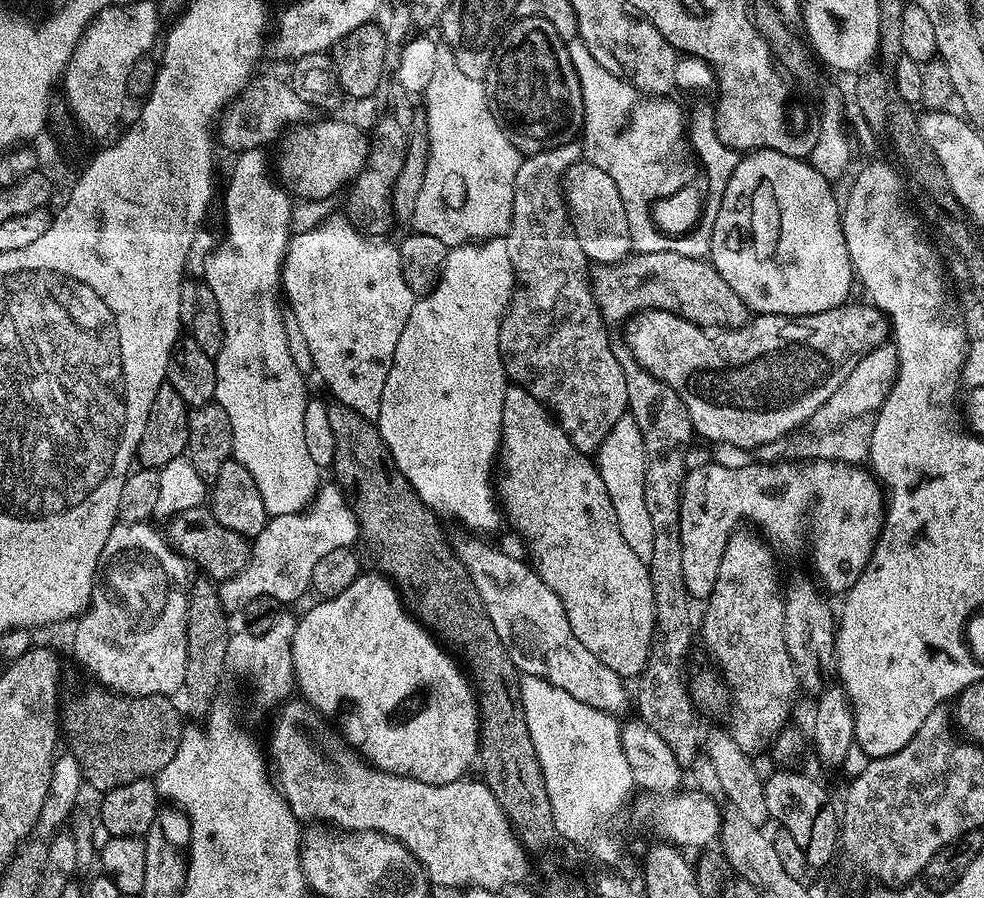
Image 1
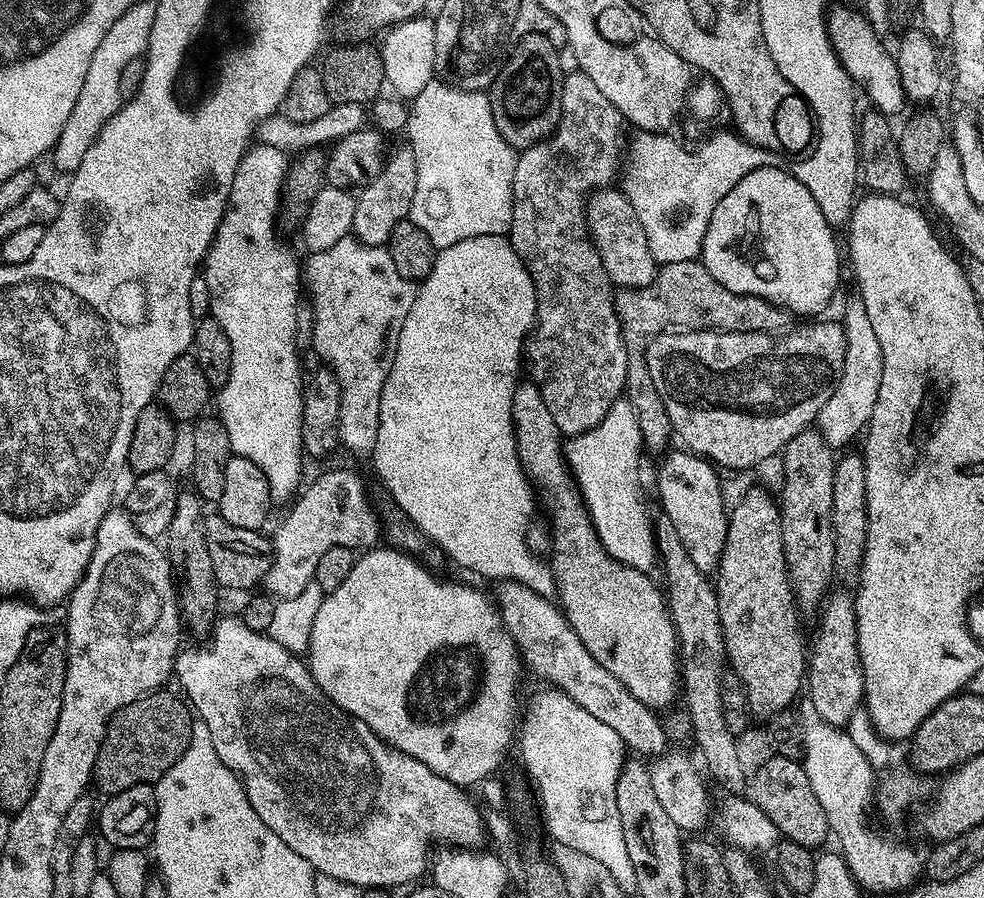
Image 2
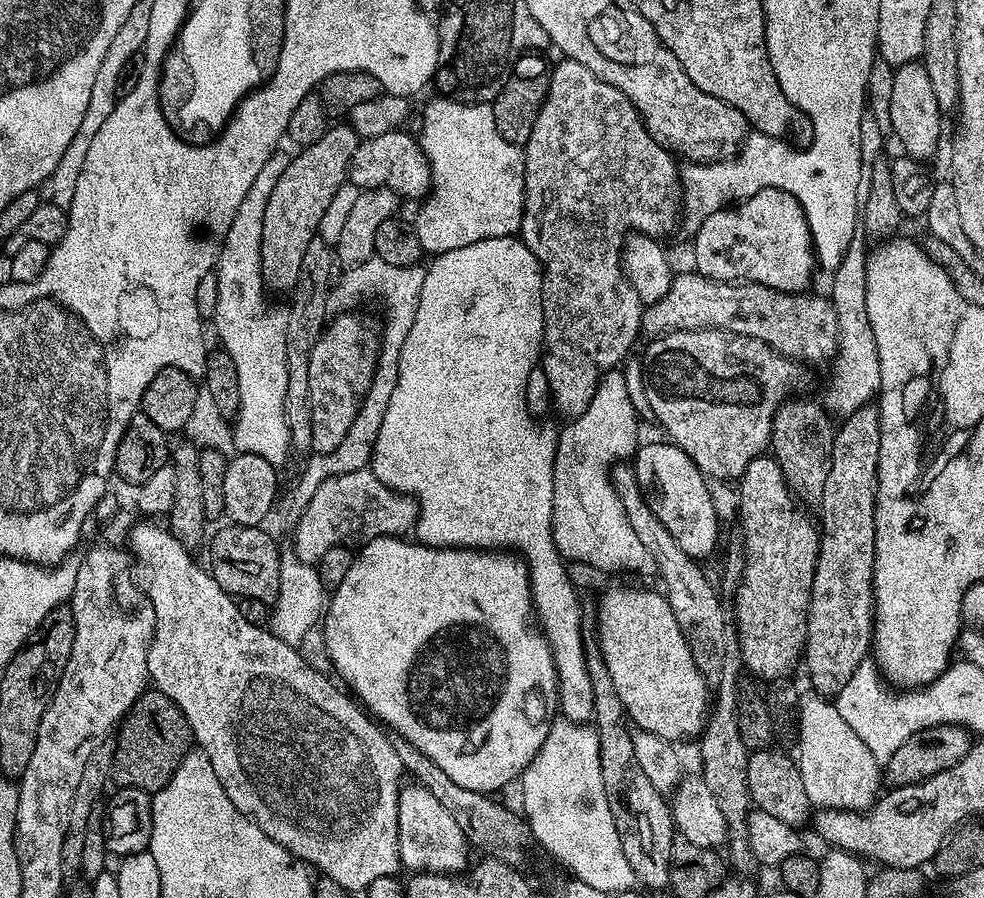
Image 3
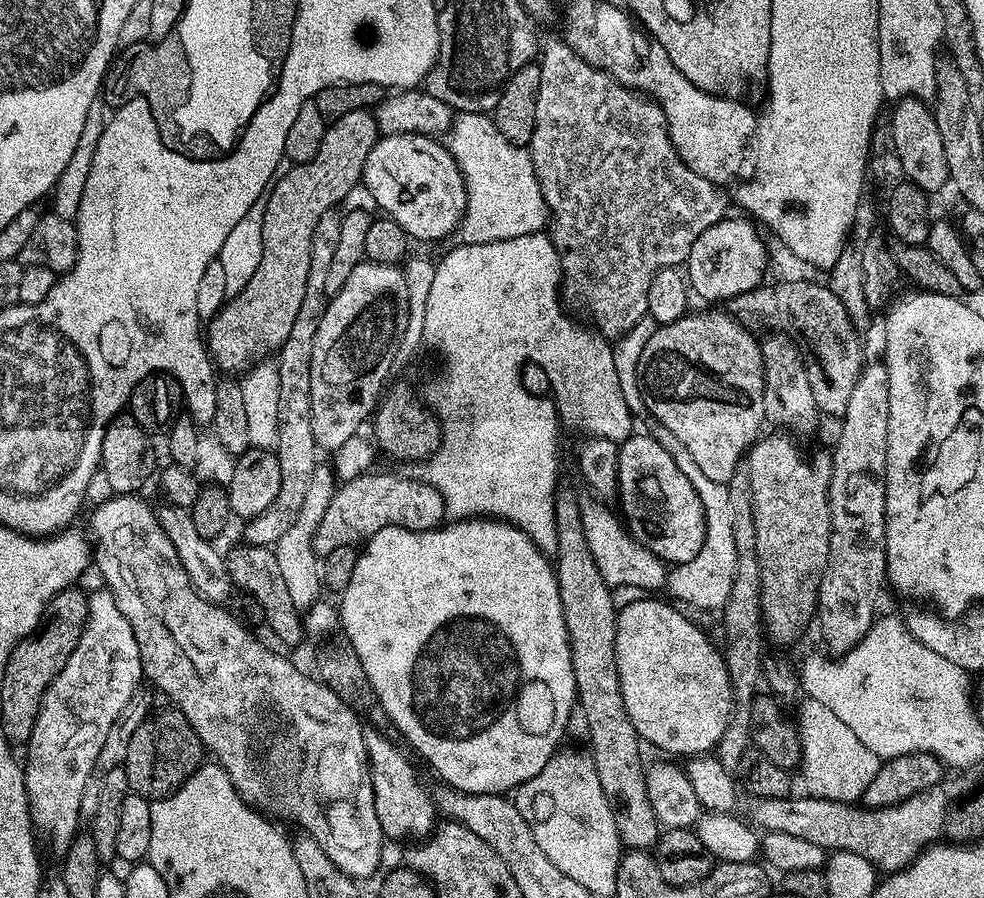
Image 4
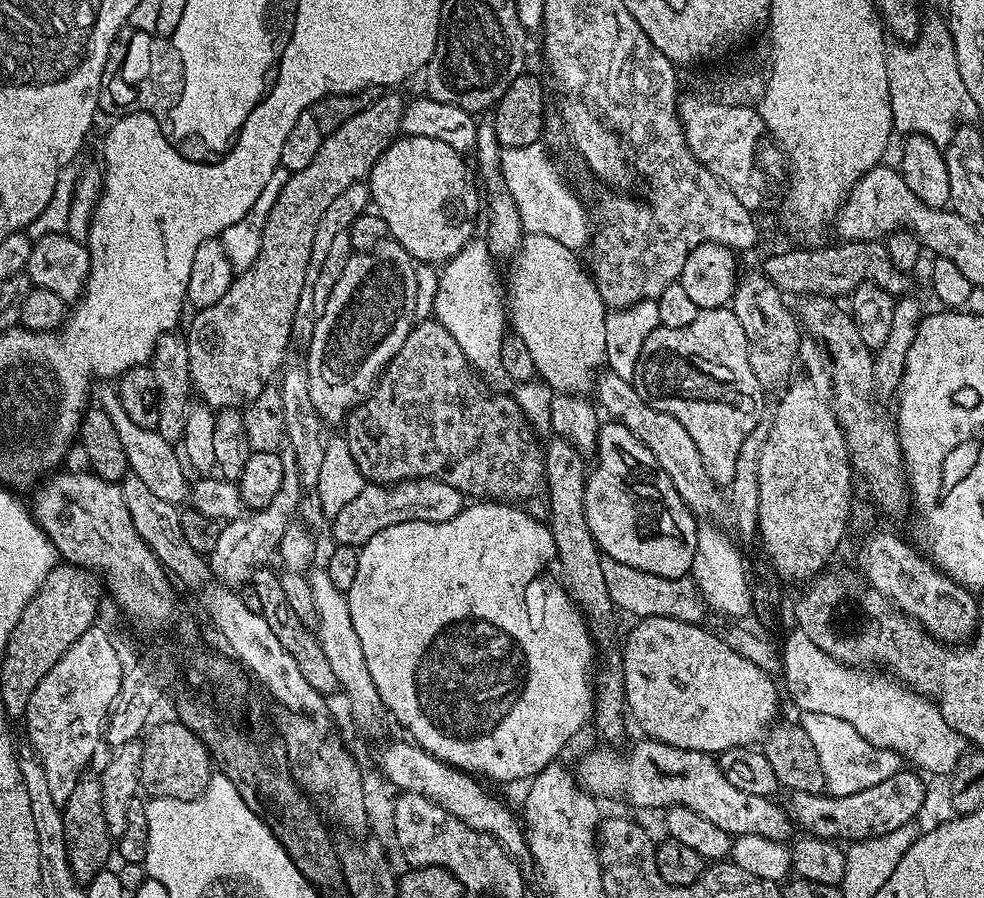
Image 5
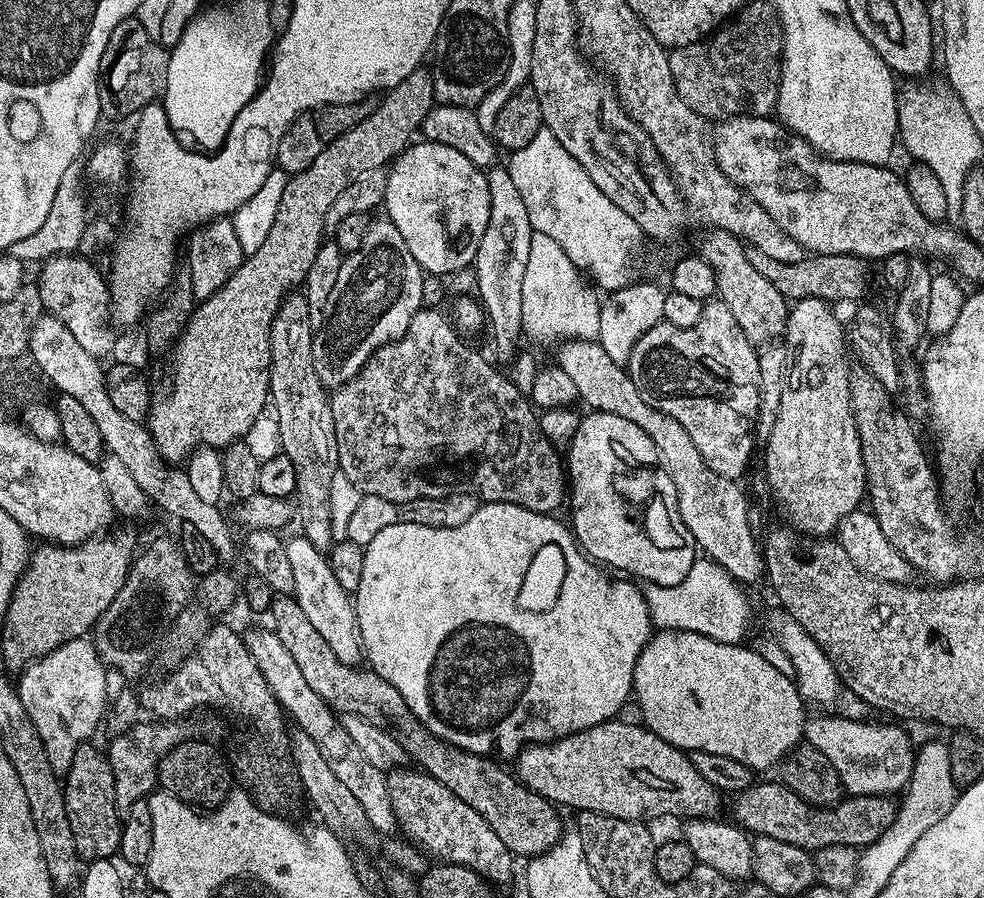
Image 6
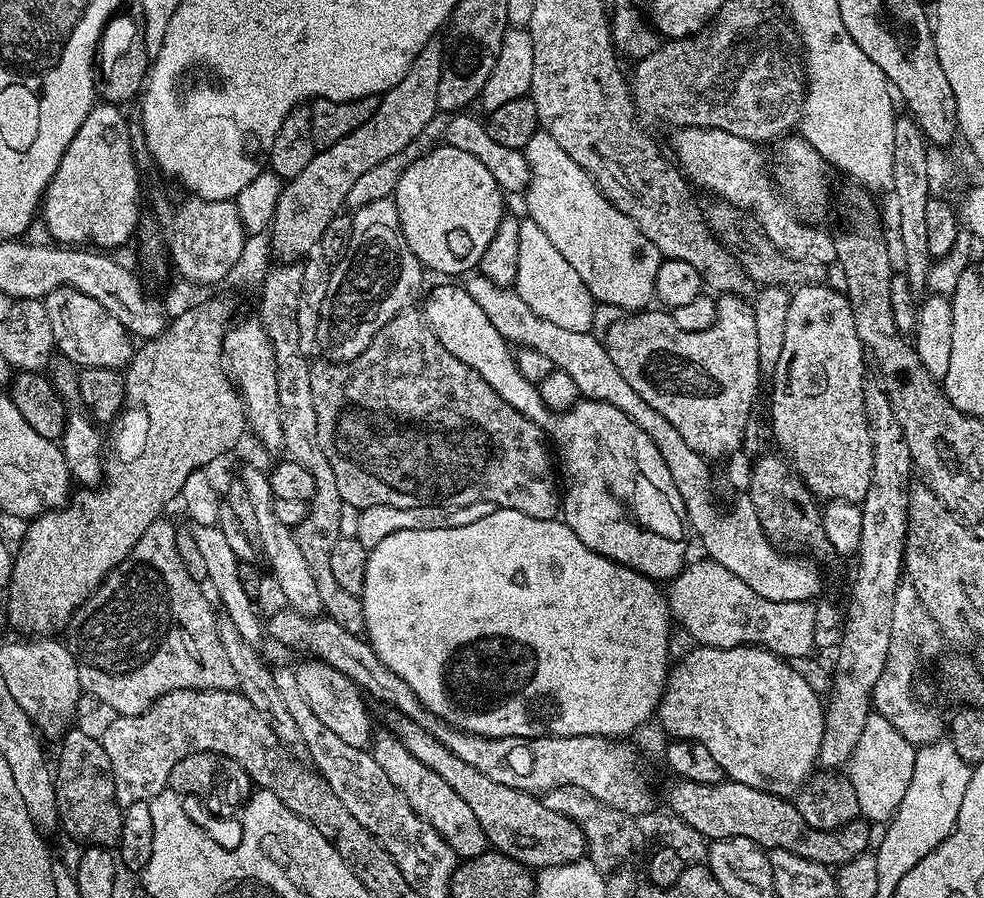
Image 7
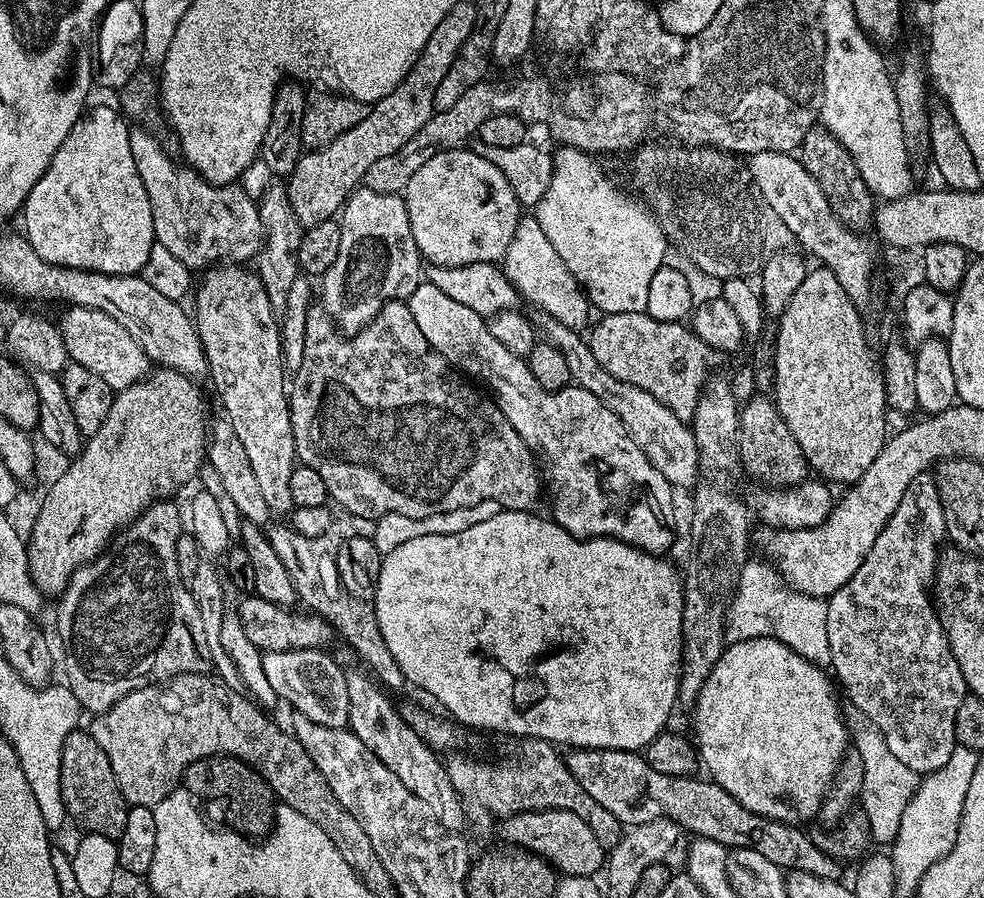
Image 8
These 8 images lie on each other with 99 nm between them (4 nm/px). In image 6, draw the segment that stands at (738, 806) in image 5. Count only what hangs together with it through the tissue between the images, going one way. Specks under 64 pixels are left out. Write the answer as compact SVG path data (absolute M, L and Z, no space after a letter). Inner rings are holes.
M624 718L607 720L581 732L564 736L550 744L529 744L514 757L514 775L531 792L537 792L551 804L576 808L577 813L597 812L610 818L653 822L663 816L683 818L712 818L720 808L721 793L694 770L689 753L670 746L643 723L627 724Z

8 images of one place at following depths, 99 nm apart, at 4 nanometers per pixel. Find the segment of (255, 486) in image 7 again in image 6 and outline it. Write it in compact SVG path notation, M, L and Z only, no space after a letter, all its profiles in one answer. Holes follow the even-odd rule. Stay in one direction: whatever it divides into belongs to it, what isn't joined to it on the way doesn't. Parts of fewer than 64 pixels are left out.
M302 534L288 536L284 541L287 557L290 558L291 574L294 577L295 596L298 606L310 618L310 622L322 634L322 638L334 650L338 662L359 665L365 659L360 643L360 627L356 621L356 605L353 597L342 586L338 586L338 578L334 578L334 570L330 570L327 555L317 550Z

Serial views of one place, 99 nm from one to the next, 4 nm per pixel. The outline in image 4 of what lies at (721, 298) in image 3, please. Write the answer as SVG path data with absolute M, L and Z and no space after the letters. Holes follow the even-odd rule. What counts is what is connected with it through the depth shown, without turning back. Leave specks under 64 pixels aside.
M784 280L781 284L768 282L735 296L730 301L730 314L749 330L768 328L764 330L790 337L804 359L817 408L825 417L843 417L866 357L860 345L861 333L827 283L815 284L812 280Z

